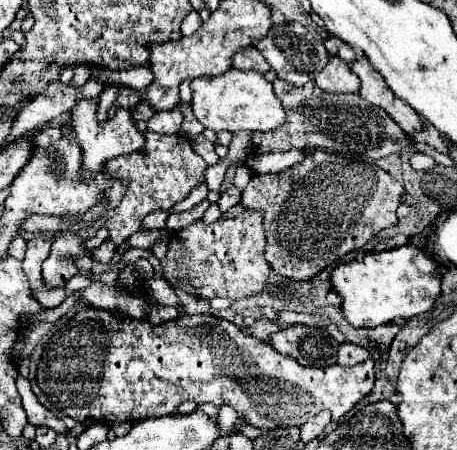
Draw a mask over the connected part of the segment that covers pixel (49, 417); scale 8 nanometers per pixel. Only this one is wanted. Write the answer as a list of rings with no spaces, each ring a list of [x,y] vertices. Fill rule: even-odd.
[[[19,376],[17,378],[17,390],[21,394],[21,400],[23,400],[23,408],[27,412],[27,420],[29,424],[33,426],[49,426],[51,430],[55,430],[57,434],[69,434],[69,428],[67,424],[63,422],[63,418],[59,418],[55,412],[43,408],[39,404],[39,400],[35,398],[35,394],[31,392],[31,384],[25,376]]]

